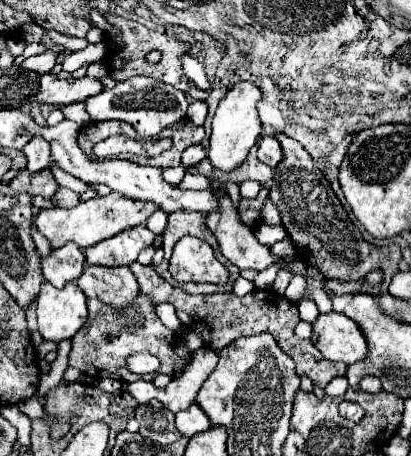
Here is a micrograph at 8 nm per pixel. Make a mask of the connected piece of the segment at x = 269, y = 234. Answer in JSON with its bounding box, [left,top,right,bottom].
[253,223,287,247]

